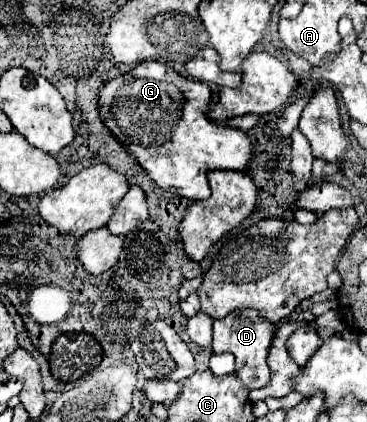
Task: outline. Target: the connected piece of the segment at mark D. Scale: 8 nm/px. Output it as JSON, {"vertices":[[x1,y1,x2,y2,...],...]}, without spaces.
{"vertices":[[240,309,240,311,226,315,220,321,214,321,212,349,230,351,236,357,236,373,238,373,240,381,248,389,258,389,270,381,270,369,268,369,266,357,268,357,268,351,270,351,270,345,272,345,272,339,274,339,274,333,278,327,280,327,280,323,278,325,270,323,256,309]]}

